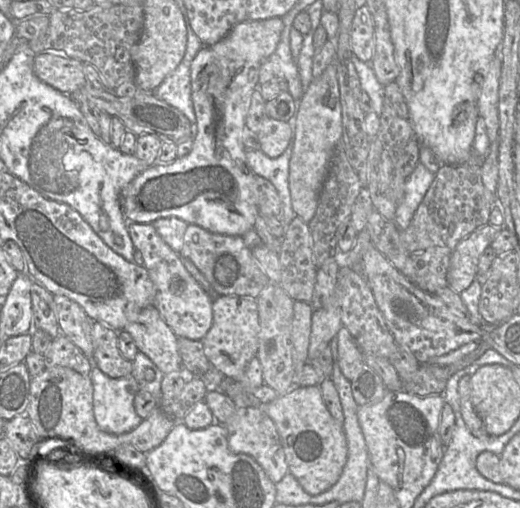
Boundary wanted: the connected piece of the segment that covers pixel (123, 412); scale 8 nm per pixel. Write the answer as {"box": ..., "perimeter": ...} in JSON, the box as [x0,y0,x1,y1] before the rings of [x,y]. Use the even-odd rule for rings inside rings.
{"box":[89,365,142,435],"perimeter":[[[93,365],[89,377],[93,386],[94,418],[102,431],[120,435],[132,431],[142,422],[134,407],[134,398],[140,388],[133,376],[111,378]]]}

